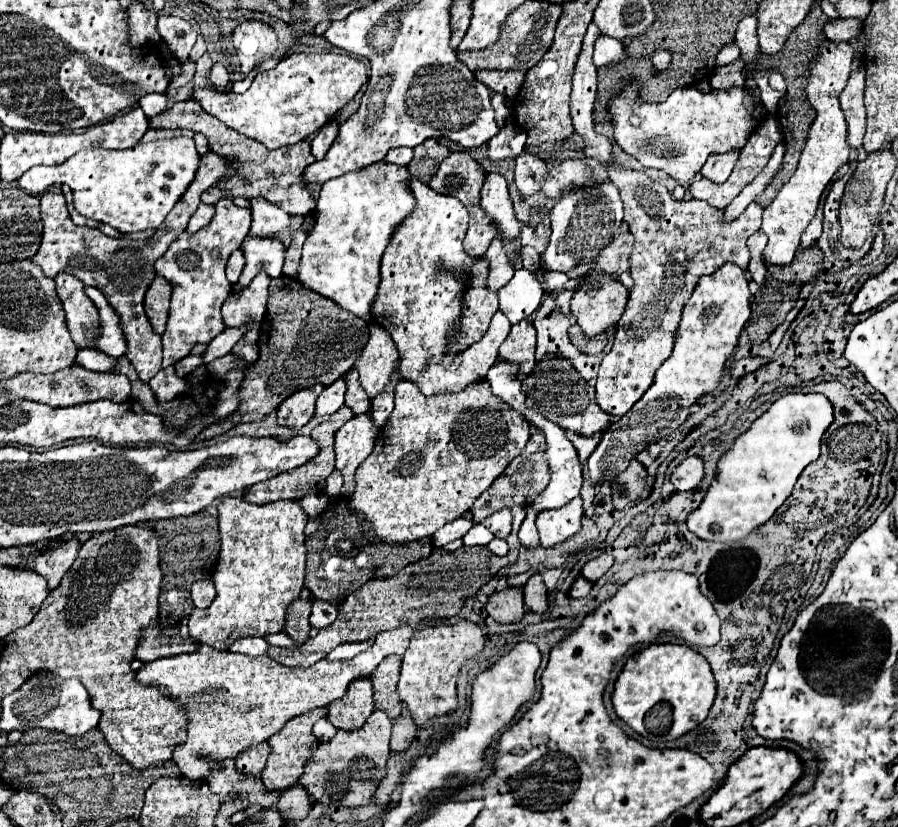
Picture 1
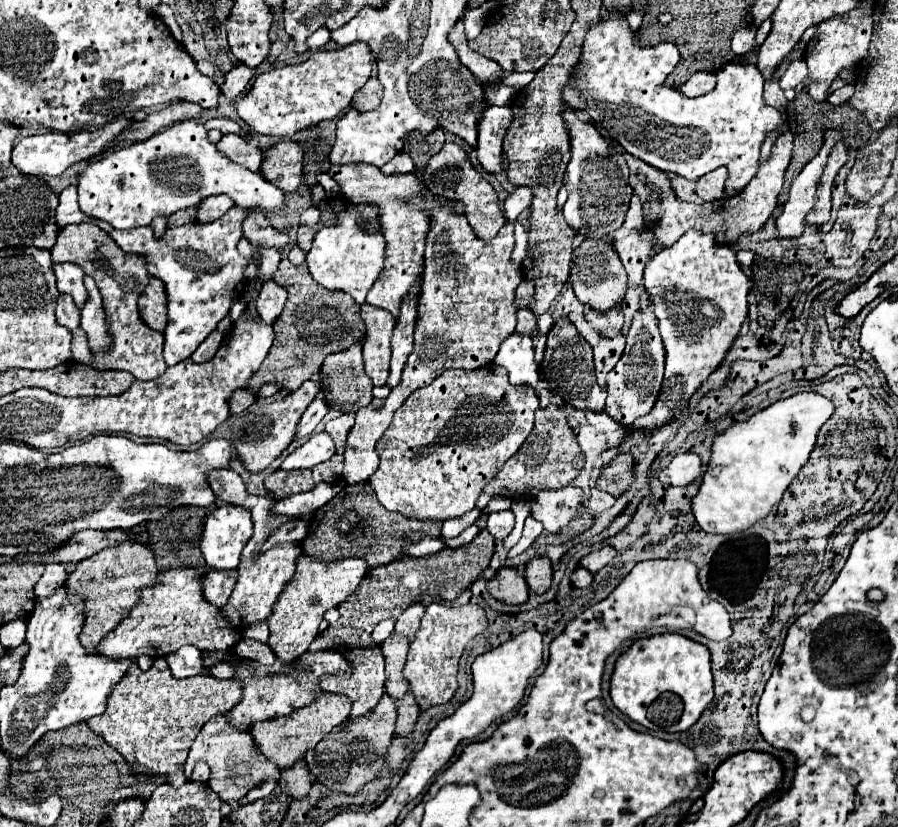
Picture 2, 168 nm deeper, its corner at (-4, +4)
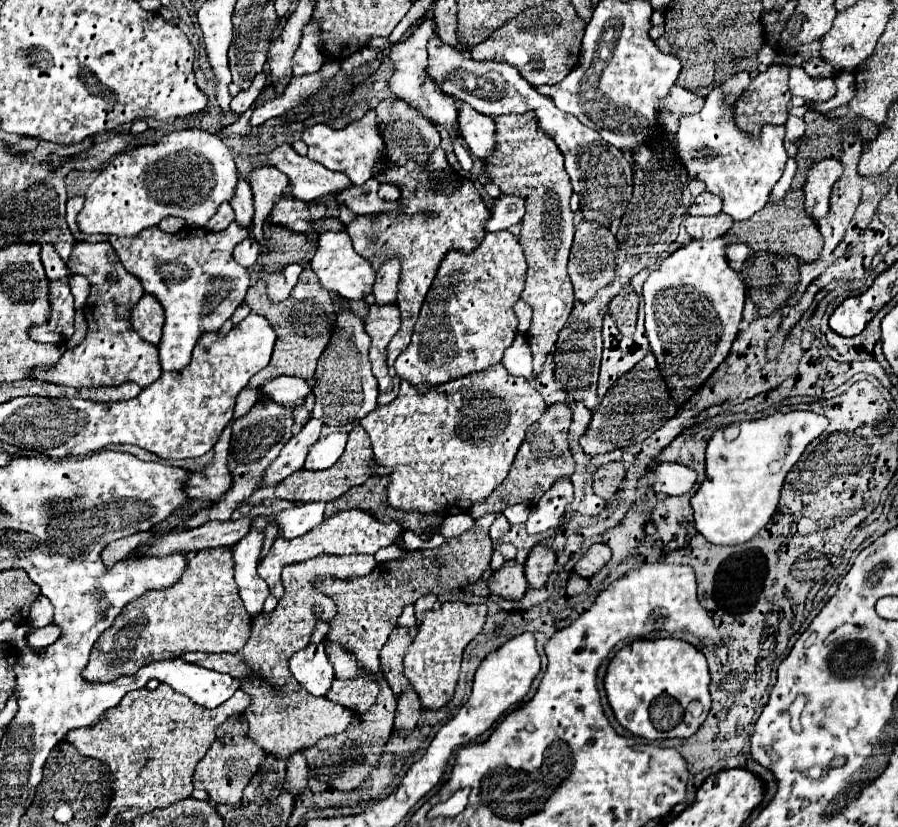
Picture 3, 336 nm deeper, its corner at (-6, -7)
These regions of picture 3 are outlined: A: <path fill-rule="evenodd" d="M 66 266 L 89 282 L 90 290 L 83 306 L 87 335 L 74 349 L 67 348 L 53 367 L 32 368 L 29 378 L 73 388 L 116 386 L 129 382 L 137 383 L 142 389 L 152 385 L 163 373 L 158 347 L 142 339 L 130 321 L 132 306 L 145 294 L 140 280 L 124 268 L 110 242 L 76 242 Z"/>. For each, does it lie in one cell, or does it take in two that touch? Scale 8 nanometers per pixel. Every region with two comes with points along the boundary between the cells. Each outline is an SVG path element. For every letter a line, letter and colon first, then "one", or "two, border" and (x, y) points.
A: one

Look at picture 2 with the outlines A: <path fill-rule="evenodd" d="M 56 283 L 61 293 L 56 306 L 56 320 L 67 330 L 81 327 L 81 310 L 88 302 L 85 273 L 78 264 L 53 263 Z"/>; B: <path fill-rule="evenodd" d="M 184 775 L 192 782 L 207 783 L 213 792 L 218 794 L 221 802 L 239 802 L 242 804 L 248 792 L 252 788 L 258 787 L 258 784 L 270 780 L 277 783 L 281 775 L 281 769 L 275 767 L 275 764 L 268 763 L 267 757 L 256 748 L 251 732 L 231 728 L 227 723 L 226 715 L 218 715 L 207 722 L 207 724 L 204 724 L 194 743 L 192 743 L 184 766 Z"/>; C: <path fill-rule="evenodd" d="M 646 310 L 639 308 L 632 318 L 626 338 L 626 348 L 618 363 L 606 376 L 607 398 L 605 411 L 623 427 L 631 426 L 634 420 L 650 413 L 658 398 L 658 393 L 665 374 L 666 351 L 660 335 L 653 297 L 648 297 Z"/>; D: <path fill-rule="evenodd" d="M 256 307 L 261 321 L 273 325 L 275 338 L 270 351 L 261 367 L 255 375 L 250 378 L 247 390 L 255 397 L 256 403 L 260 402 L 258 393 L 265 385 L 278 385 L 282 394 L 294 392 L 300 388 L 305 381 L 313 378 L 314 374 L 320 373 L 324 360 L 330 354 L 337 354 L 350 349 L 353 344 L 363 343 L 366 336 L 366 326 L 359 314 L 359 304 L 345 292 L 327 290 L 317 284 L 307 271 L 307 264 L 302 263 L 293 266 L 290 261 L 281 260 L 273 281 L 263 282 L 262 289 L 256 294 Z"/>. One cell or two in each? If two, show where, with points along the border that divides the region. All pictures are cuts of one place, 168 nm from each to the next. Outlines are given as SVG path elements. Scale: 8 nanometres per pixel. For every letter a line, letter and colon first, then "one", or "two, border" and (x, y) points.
A: two, border (61, 293), (67, 294), (74, 305), (80, 310)
B: two, border (190, 778), (190, 772), (193, 767), (201, 761), (206, 764), (209, 770), (207, 782)
C: one
D: two, border (273, 281), (278, 283), (286, 293), (283, 308), (272, 322), (273, 324)

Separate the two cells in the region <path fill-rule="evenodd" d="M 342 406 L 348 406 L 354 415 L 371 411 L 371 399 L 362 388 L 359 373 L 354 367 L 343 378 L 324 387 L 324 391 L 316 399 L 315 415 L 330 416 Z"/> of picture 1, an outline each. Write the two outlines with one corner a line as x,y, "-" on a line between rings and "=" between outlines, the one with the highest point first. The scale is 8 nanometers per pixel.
353,367
343,376
346,381
345,406
350,408
354,415
369,413
371,411
371,399
362,388
359,381
359,373
=
343,378
335,380
330,386
324,387
324,391
316,399
315,415
330,416
345,406
346,381

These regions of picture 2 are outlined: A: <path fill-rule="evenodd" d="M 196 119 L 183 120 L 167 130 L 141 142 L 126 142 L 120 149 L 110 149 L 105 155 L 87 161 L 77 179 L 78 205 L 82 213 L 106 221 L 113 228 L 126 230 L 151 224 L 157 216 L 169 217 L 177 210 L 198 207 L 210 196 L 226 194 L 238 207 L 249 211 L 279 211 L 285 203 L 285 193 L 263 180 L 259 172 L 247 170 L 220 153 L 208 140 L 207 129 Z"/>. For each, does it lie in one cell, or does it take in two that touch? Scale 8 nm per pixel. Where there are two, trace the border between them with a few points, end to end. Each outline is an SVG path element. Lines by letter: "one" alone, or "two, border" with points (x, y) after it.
A: one

